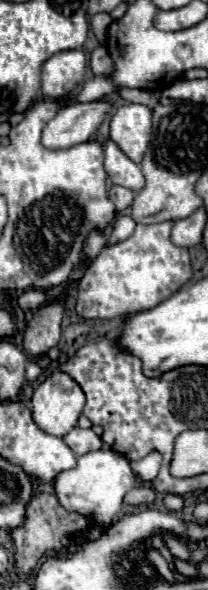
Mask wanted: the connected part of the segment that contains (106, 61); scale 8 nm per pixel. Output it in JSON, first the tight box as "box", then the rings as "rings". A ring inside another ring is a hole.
{"box":[90,47,114,77],"rings":[[[98,47],[98,49],[92,51],[90,67],[92,67],[94,75],[100,75],[100,77],[110,77],[112,75],[114,63],[112,63],[112,57],[108,55],[106,47]]]}

